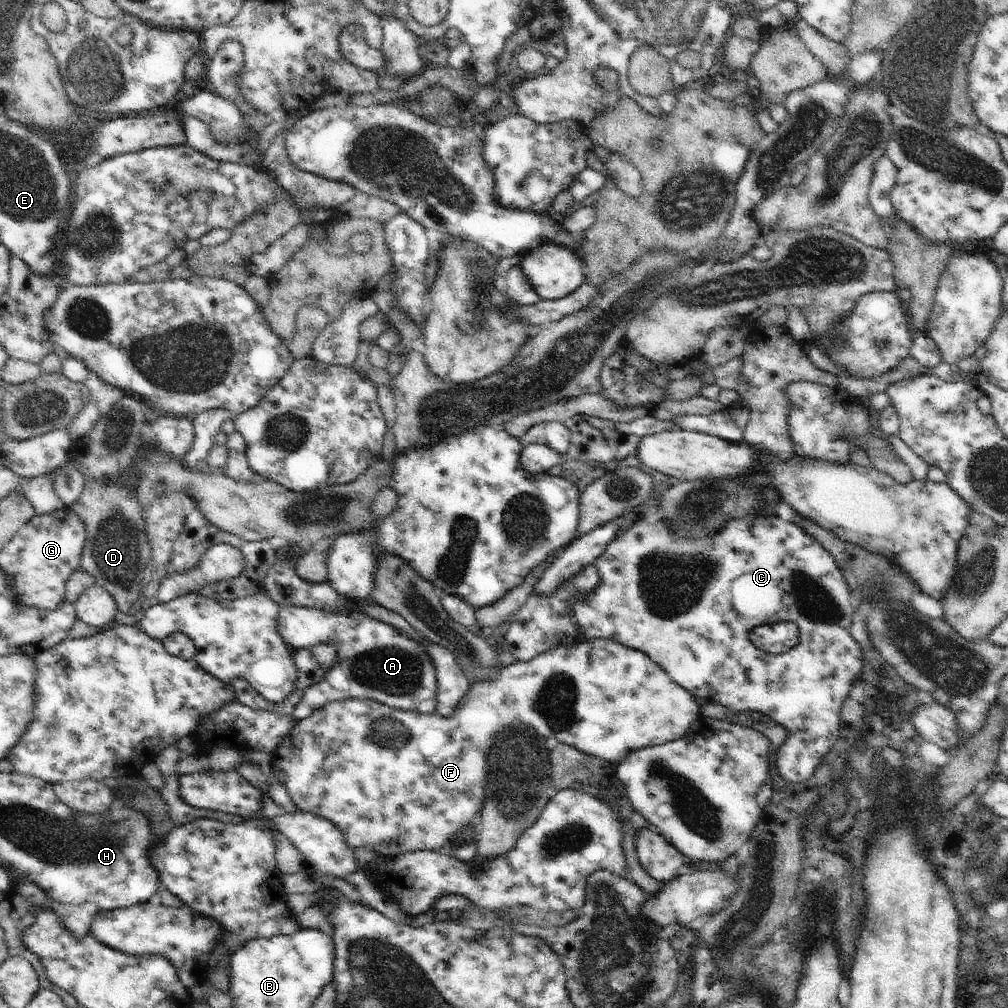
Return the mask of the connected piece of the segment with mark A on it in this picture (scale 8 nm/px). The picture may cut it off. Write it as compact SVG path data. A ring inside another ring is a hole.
M292 605L280 608L277 623L278 632L289 648L310 648L326 641L337 646L334 666L320 682L304 691L292 711L291 717L296 723L329 702L351 698L371 698L402 710L435 712L438 685L433 662L421 643L393 626L348 608L326 613Z

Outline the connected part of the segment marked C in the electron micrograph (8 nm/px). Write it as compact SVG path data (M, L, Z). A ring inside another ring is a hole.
M776 515L769 517L742 517L725 522L713 537L702 537L691 539L688 537L676 538L675 530L665 520L660 522L647 521L644 519L632 522L626 531L616 537L606 547L604 554L601 554L594 562L598 569L601 582L593 593L586 599L573 601L571 610L568 613L574 614L575 621L578 621L580 637L586 640L612 639L620 644L630 646L631 649L641 650L646 653L659 667L663 668L671 676L672 680L686 689L696 699L707 702L722 704L736 713L739 712L762 712L772 717L786 730L785 742L778 750L778 772L788 782L802 782L814 774L818 762L822 756L834 746L838 738L838 726L840 726L840 713L845 698L849 695L852 678L858 676L861 680L863 667L863 654L859 643L850 634L850 625L855 621L856 607L855 598L850 585L845 579L840 567L836 564L834 557L826 551L820 542L806 533L802 527L795 523L784 521ZM784 621L792 621L799 624L801 641L792 650L781 655L771 655L755 647L749 639L749 632L756 627L773 625Z

